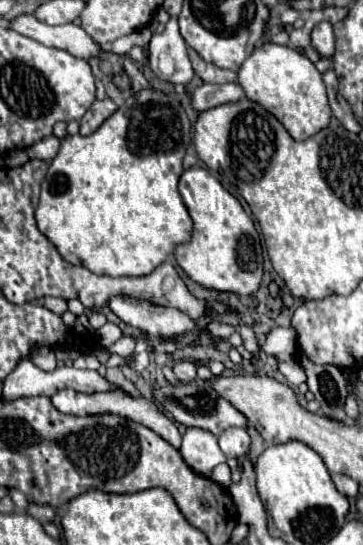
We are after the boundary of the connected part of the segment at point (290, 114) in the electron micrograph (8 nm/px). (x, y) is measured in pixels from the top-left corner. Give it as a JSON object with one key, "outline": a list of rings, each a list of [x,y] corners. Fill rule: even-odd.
{"outline":[[[271,41],[261,43],[241,65],[237,83],[245,89],[245,95],[249,99],[261,103],[271,115],[275,115],[285,125],[289,135],[297,141],[313,137],[331,121],[331,107],[321,73],[297,49]]]}

